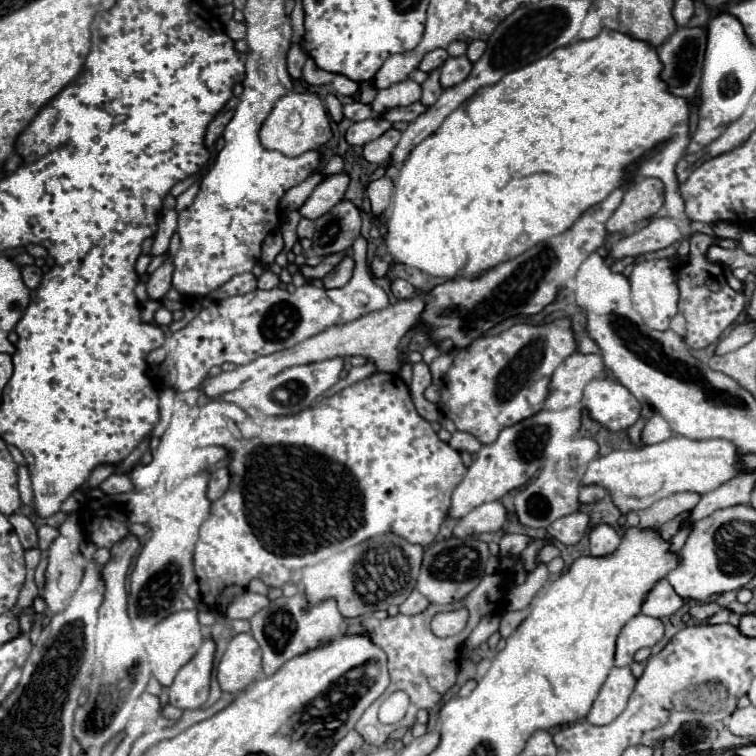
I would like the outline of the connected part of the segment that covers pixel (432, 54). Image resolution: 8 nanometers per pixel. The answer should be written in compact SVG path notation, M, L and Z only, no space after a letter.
M433 49L433 51L429 51L429 53L423 57L419 69L421 69L421 71L427 71L427 73L433 71L433 69L439 69L439 67L445 63L447 57L449 57L449 55L447 55L445 49Z

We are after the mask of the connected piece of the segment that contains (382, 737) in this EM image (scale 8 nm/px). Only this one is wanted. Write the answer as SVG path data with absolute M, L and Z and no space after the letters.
M377 699L365 713L363 717L359 719L357 723L357 731L367 739L367 743L373 743L373 745L383 745L387 739L389 739L389 733L395 731L397 725L383 725L379 719L377 719L377 709L381 705L381 699Z

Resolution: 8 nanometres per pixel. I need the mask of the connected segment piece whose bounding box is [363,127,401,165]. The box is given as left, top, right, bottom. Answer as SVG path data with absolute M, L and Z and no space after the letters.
M389 129L385 131L381 137L377 137L375 141L369 141L365 147L363 147L363 157L369 161L369 163L385 163L389 157L391 157L391 151L395 149L397 141L399 141L401 133L397 129Z

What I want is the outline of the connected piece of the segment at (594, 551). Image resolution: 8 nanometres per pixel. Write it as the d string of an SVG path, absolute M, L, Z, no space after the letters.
M601 523L601 525L595 525L591 531L589 531L589 547L591 547L591 555L593 557L601 557L601 555L609 555L617 549L621 541L621 535L615 527L607 525L607 523Z

